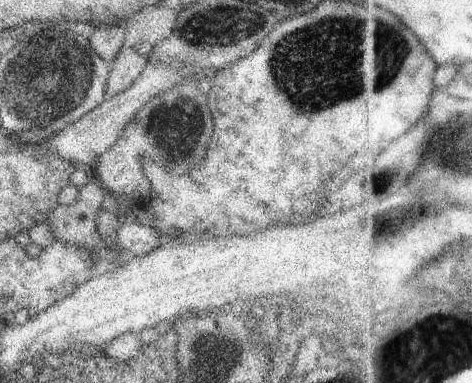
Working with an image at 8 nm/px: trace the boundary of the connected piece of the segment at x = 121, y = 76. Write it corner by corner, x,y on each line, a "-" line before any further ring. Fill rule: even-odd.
122,49
110,64
107,80
107,98
111,98
133,86
146,67
144,56
138,55
134,49

